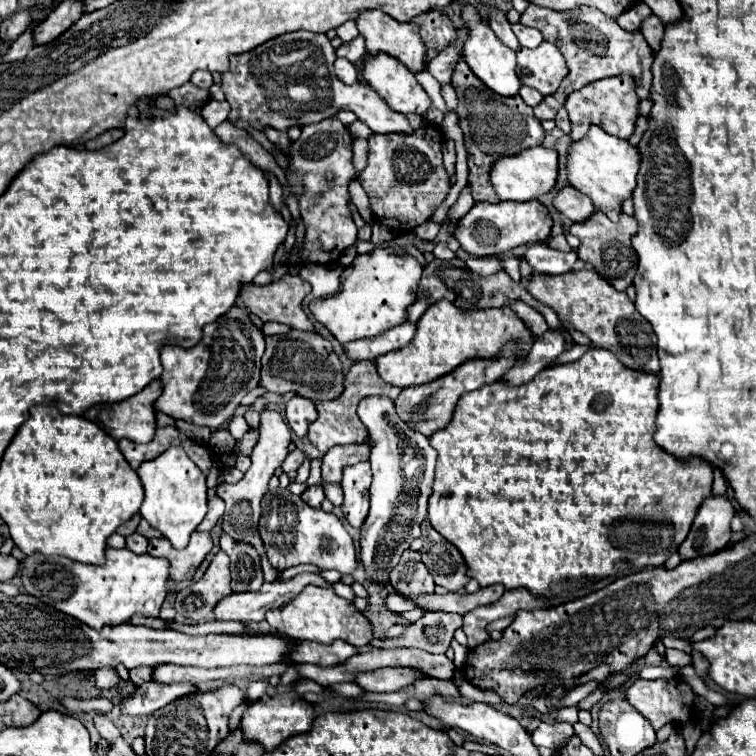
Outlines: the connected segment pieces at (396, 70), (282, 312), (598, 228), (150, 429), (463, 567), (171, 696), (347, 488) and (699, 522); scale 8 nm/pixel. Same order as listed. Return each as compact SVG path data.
M367 54L367 58L363 60L363 68L361 68L361 76L365 78L365 82L397 112L401 114L409 114L409 112L417 112L417 114L425 114L431 106L431 100L427 96L427 92L423 90L423 86L415 80L415 76L401 64L395 62L395 58L387 58L387 54Z
M285 274L281 280L259 286L259 284L241 284L241 292L239 298L243 300L243 304L247 306L247 310L255 316L261 318L261 322L283 322L289 324L291 328L299 328L299 330L313 330L313 324L309 322L309 318L305 316L301 302L303 298L311 292L311 286L299 276L299 274Z
M599 210L593 212L593 216L587 218L585 222L577 222L569 228L569 234L577 236L581 240L581 246L577 250L579 258L583 262L589 262L617 290L625 290L633 282L633 276L635 276L635 270L637 270L637 254L631 246L631 236L635 232L637 232L637 222L635 222L633 216L627 216L625 212L621 212L619 222L611 222Z
M153 380L147 388L143 388L139 394L127 398L127 400L121 400L121 402L115 402L115 404L97 404L93 408L89 408L85 412L85 416L89 420L95 420L97 426L101 430L105 430L109 436L113 436L115 440L121 440L121 438L129 438L133 442L151 442L153 434L155 434L155 400L159 398L163 386L161 386L161 380Z
M429 528L429 540L421 548L423 564L429 568L437 586L449 592L465 592L465 584L469 582L467 562L463 562L463 554L451 546L437 530Z
M145 682L137 686L137 690L129 696L121 696L121 712L129 716L143 716L153 714L155 710L167 706L169 702L193 694L199 688L193 684L159 684L159 682Z
M361 462L353 468L347 468L341 486L345 494L345 502L341 506L343 514L351 526L359 528L367 518L367 510L369 510L369 498L367 498L371 486L369 462Z
M725 494L707 496L707 500L703 500L703 506L699 506L697 510L687 540L679 546L681 558L691 560L697 556L707 556L723 550L731 540L733 516L735 508Z

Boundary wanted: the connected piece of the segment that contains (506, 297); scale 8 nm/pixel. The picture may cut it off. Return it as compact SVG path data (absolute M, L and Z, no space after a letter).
M435 258L435 260L431 260L431 262L423 268L423 276L421 276L421 282L419 282L417 298L415 298L415 302L407 308L407 320L409 320L409 322L417 322L417 320L423 316L423 312L427 310L427 306L431 306L433 302L437 302L437 300L441 300L441 298L447 298L449 302L453 302L455 306L465 308L465 310L503 308L503 306L507 306L511 300L517 300L517 298L519 298L519 300L527 302L529 306L533 306L535 310L539 310L539 312L545 316L545 320L549 322L551 328L561 328L561 330L565 332L565 328L561 326L561 322L551 316L551 314L553 314L551 308L539 304L519 282L513 282L507 272L497 272L497 274L493 274L493 276L483 278L483 276L477 276L475 272L471 272L471 270L467 268L467 264L465 264L463 260L459 260L459 258L453 258L453 260L439 260L439 258Z

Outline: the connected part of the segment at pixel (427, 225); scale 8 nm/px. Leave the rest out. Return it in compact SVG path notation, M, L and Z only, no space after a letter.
M429 220L415 228L415 233L421 239L432 241L437 236L440 227L441 224L437 224L432 220Z

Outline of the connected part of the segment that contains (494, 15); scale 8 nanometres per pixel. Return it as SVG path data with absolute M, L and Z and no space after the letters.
M489 8L489 26L493 28L493 32L497 34L497 38L499 38L503 44L507 44L507 46L513 48L513 50L519 48L517 36L513 34L511 24L509 24L509 20L507 20L507 16L505 16L503 10L499 10L499 8Z

